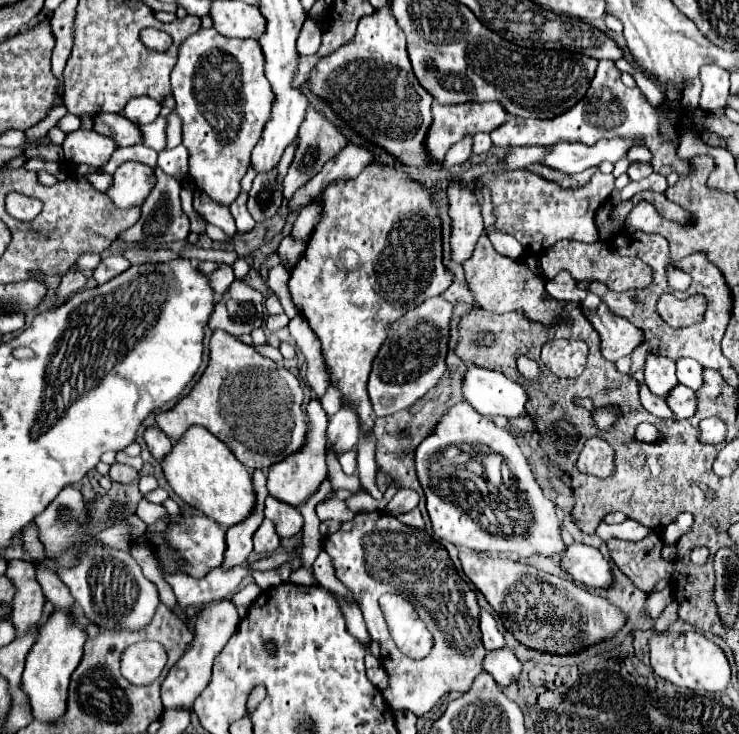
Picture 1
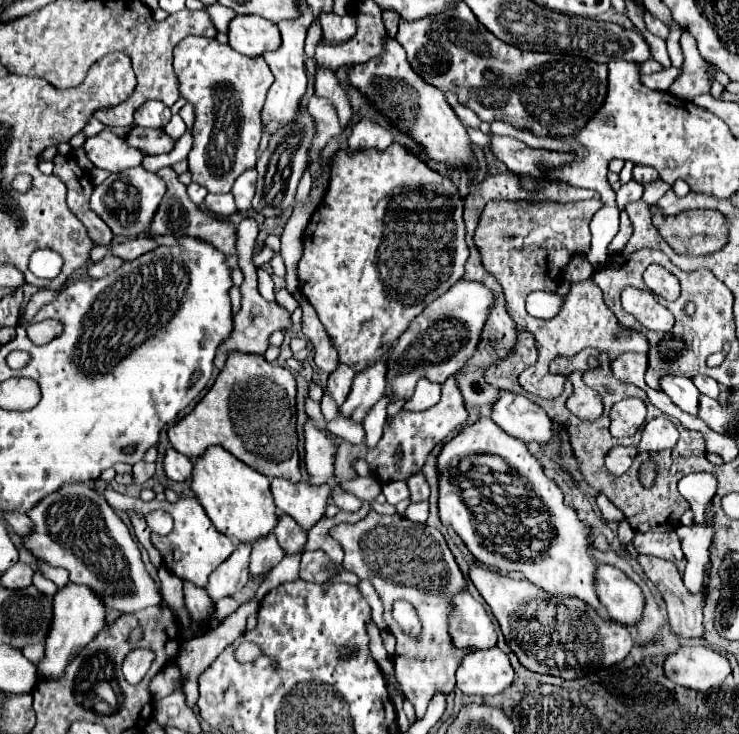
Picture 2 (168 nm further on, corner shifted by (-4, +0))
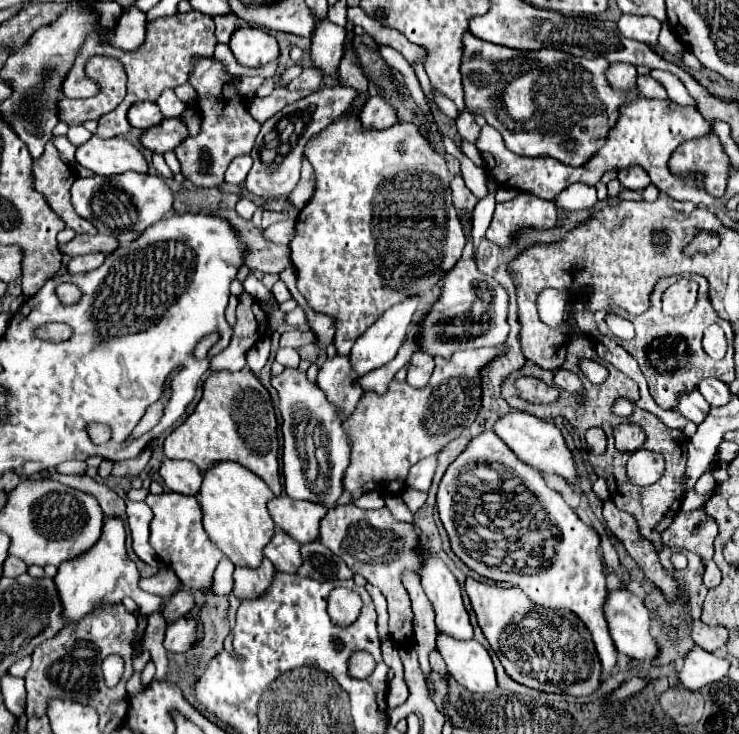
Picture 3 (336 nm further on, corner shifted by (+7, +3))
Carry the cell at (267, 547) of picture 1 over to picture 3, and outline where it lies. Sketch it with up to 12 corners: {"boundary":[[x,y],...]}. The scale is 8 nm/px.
{"boundary":[[268,558],[256,570],[236,566],[232,594],[260,598],[272,584]]}

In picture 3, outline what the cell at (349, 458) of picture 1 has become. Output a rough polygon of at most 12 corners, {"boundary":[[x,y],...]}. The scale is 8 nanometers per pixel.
{"boundary":[[340,354],[316,382],[348,418],[362,396],[360,376]]}

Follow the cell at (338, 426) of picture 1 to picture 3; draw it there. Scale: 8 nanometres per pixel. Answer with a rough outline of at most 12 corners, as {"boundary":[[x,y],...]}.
{"boundary":[[420,296],[386,310],[352,346],[358,374],[388,364],[404,344]]}

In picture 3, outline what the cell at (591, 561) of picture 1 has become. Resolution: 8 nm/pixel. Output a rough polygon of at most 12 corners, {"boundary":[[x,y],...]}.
{"boundary":[[614,590],[604,604],[620,654],[658,656],[650,614],[630,590]]}

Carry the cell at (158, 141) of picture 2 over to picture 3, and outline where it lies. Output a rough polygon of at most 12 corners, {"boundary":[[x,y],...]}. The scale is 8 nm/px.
{"boundary":[[180,118],[142,132],[148,150],[164,154],[188,138]]}

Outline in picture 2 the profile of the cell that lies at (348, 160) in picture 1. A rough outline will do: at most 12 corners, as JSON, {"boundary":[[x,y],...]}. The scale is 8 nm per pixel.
{"boundary":[[363,119],[355,125],[349,149],[387,149],[393,133]]}

